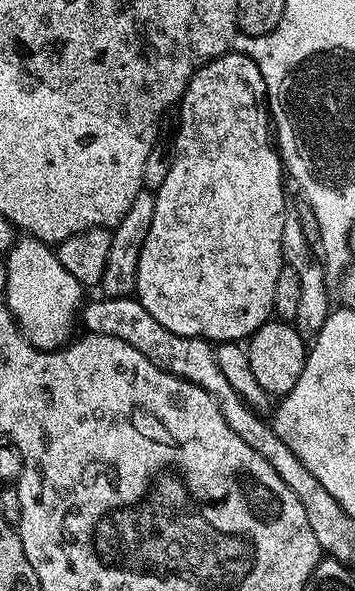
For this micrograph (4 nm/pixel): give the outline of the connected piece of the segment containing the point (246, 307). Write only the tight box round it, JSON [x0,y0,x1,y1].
[136,50,287,342]

